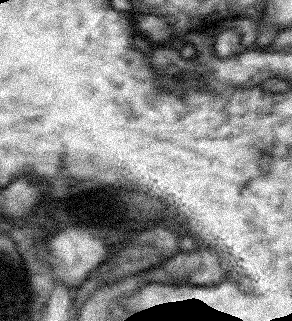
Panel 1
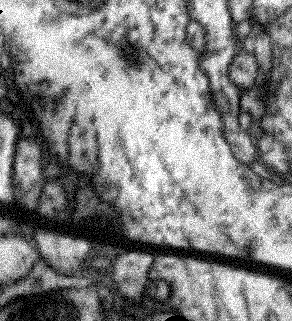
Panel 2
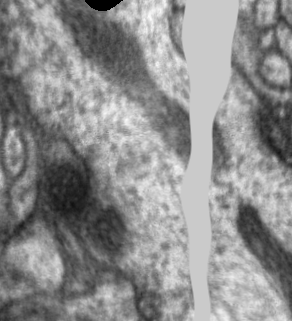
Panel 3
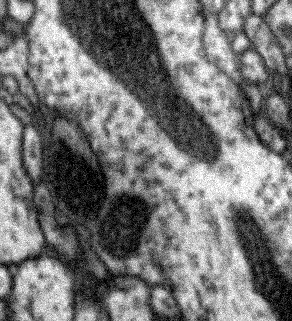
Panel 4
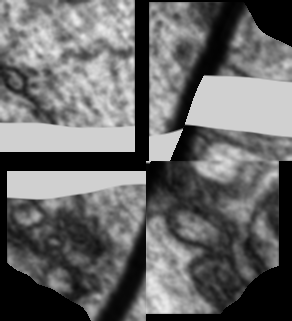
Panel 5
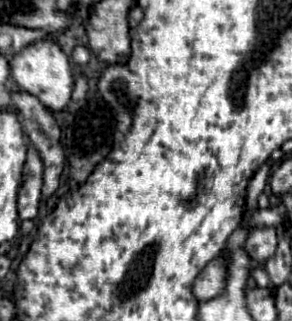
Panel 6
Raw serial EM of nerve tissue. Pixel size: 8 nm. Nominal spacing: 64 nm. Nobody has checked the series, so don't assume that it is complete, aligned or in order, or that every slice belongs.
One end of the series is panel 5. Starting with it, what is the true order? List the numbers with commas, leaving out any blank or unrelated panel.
5, 1, 2, 6, 3, 4

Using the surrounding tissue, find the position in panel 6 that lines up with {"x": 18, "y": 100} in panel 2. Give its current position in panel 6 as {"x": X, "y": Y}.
{"x": 17, "y": 255}

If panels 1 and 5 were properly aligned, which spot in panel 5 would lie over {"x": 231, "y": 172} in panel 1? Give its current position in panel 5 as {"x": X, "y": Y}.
{"x": 119, "y": 75}

